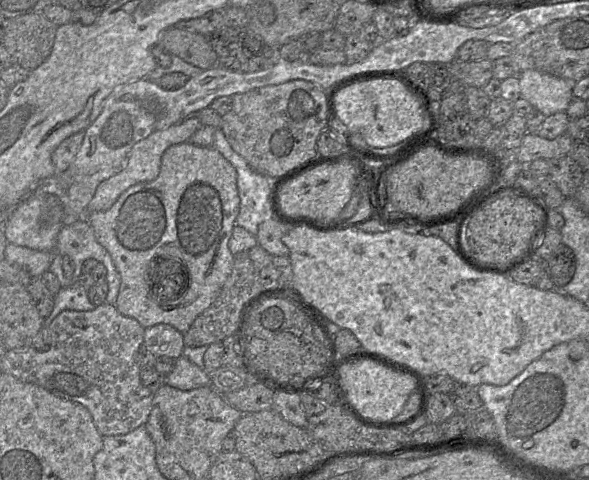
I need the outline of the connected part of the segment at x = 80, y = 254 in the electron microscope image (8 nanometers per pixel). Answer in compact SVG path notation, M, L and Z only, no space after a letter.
M86 218L63 225L55 253L70 256L74 260L75 268L81 267L81 274L85 260L93 258L103 263L107 269L106 280L109 286L106 303L115 305L121 284L120 274L109 252L96 240L94 230Z

